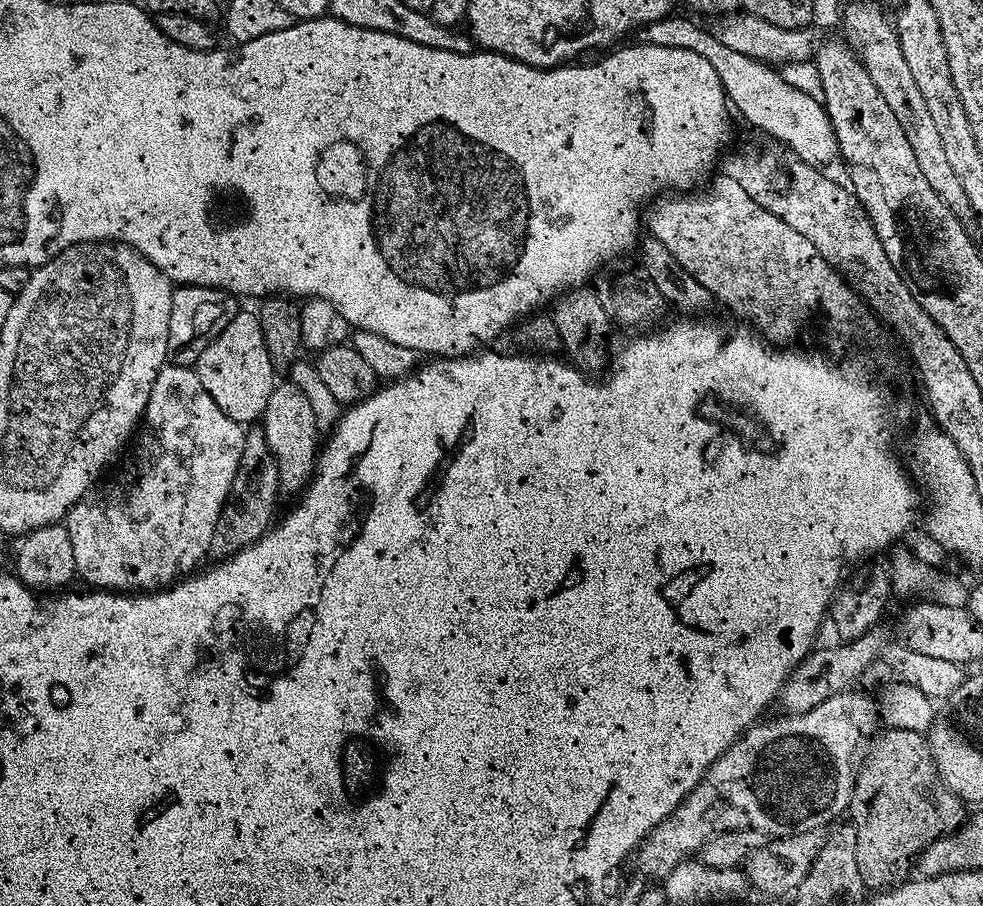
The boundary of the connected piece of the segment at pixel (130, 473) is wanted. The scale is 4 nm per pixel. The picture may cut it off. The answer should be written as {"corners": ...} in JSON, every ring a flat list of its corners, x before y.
{"corners":[[165,363,154,378,128,461,112,477,93,486,67,514,76,576,96,590,139,594,159,592,195,573,200,559,212,551,214,526,218,526,222,506,232,489,245,431,245,425,218,410,218,402,206,394,195,367]]}

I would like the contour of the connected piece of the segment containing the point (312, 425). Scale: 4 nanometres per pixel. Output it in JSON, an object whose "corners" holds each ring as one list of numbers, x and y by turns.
{"corners":[[291,382,277,383,270,394,270,402,266,402,266,410,262,417,264,437,274,454,274,462,278,466,280,487,284,492,299,493,316,471,318,459,318,429,316,418,310,408,310,401,298,386]]}

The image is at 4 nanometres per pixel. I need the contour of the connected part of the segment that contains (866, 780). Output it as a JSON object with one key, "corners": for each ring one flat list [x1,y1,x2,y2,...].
{"corners":[[889,727,883,731,875,737,877,740,872,753,863,757,850,805,850,823,856,827,858,874,864,879,865,889,868,890,887,890,909,879,910,869,920,849,939,836,956,831,966,819,965,801,958,799,940,781,925,734]]}

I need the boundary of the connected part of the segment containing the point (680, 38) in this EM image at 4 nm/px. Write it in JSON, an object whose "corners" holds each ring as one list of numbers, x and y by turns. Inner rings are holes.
{"corners":[[670,14,658,22,648,23,637,31,639,43,674,49,691,50,714,66,723,84,729,103,742,114,743,118,756,129,764,132,769,139,786,145,798,154,804,162,819,168,826,168,839,157,836,135,823,103,788,84,782,74,773,66,749,58,738,50,730,49,717,39,715,33,696,24,688,18]]}

